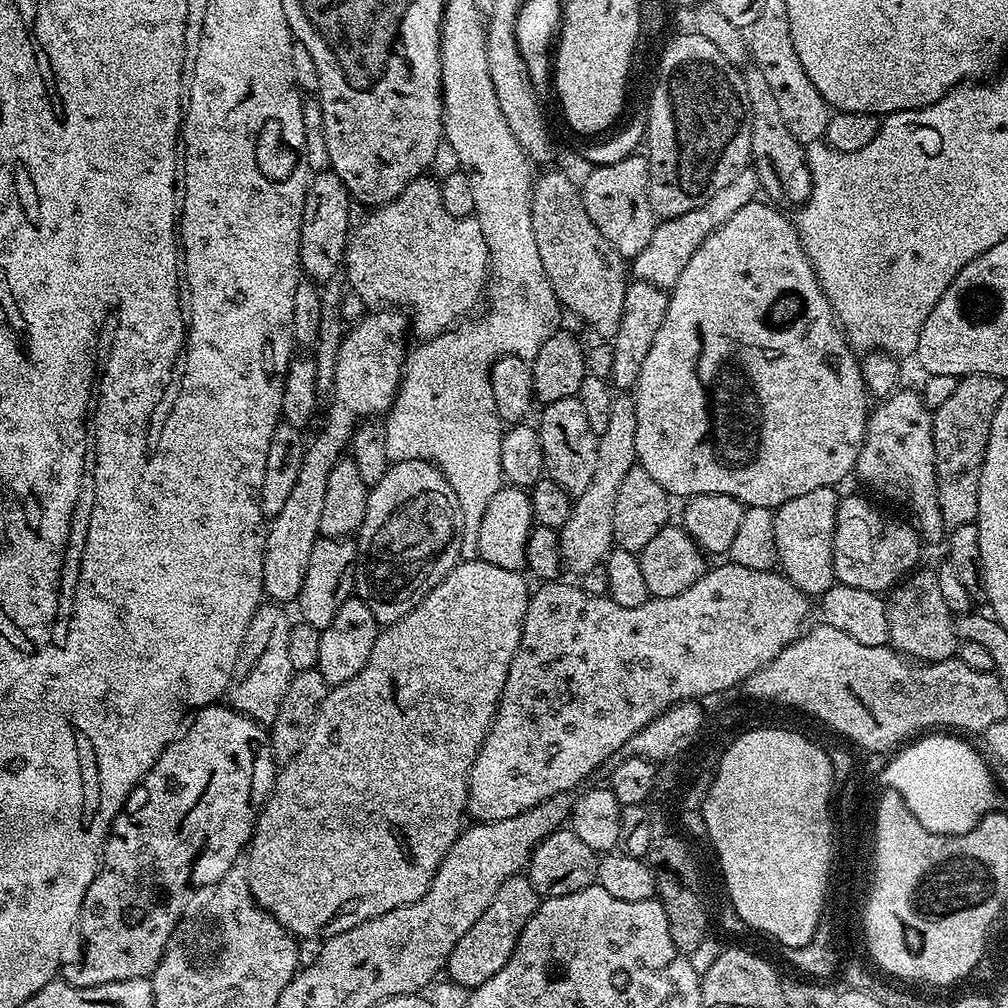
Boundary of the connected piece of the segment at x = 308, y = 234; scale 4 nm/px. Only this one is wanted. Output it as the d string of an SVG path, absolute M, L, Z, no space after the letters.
M331 170L317 172L308 181L306 198L302 206L302 226L300 227L300 266L307 279L322 285L342 267L344 247L348 244L350 223L348 224L348 204L350 197L342 178Z

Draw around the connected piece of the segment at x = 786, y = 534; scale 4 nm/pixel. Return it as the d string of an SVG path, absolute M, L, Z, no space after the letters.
M819 488L810 490L810 494L798 494L798 498L790 498L781 508L775 509L774 542L778 542L778 568L797 590L809 598L819 598L826 590L830 590L836 580L832 547L834 546L834 530L838 518L838 506L841 497L836 496L837 489Z

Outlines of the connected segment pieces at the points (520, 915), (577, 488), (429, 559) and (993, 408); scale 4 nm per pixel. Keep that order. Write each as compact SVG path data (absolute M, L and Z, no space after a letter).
M517 874L506 878L506 882L498 886L494 902L490 902L490 906L482 910L482 918L478 918L478 922L474 922L474 926L470 926L470 930L462 934L462 938L458 938L458 946L450 950L450 958L446 965L447 979L471 990L494 978L494 974L498 974L498 970L506 966L510 954L514 954L518 938L526 922L530 922L530 918L536 913L541 899L532 883L528 881L527 875Z
M579 396L558 398L558 402L550 402L539 410L538 431L547 479L562 486L562 490L566 490L569 496L580 496L586 486L590 486L590 478L594 478L594 462L598 462L598 438L594 430L590 430L590 422L586 422L586 410L582 410Z
M398 460L389 467L386 474L368 490L366 518L362 522L356 541L355 595L374 614L377 625L387 626L398 622L410 610L417 608L446 578L446 574L462 556L464 519L458 506L458 498L450 482L430 460Z
M966 376L957 383L954 395L932 412L938 500L949 529L976 522L982 462L990 442L990 426L994 426L994 414L998 414L998 402L1005 391L1005 381L999 376Z

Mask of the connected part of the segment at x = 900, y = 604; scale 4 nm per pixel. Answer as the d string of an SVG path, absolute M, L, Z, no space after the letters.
M913 571L887 593L891 647L920 662L951 660L958 652L958 637L954 614L942 598L942 586L935 571Z

